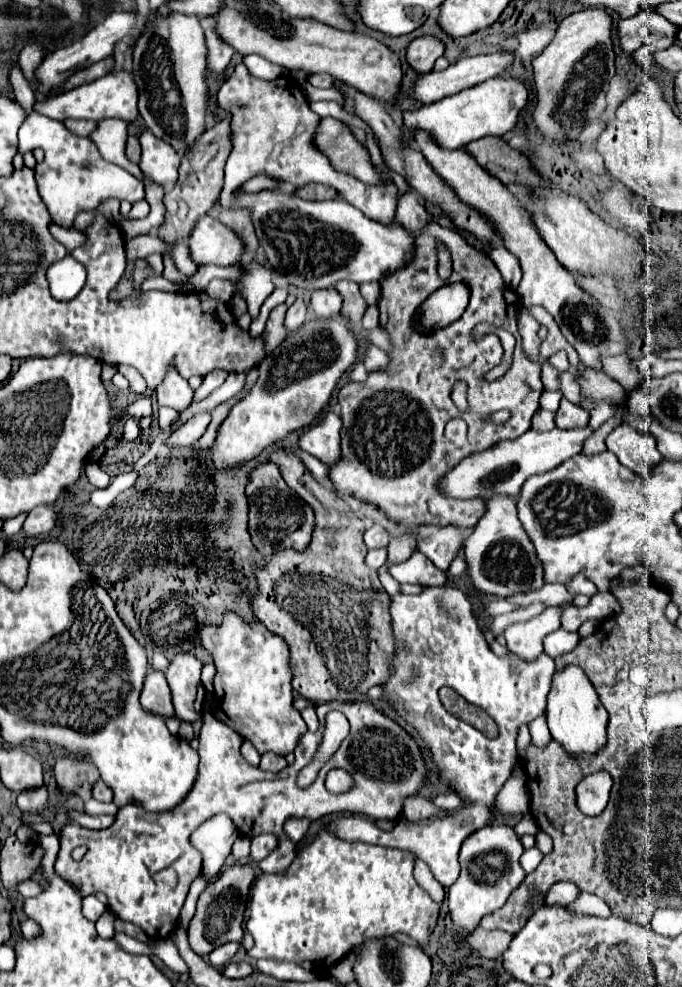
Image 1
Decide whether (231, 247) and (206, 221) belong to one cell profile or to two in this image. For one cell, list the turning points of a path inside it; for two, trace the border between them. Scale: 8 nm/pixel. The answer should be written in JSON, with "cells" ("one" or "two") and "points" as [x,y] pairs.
{"cells":"one","points":[[214,239]]}

